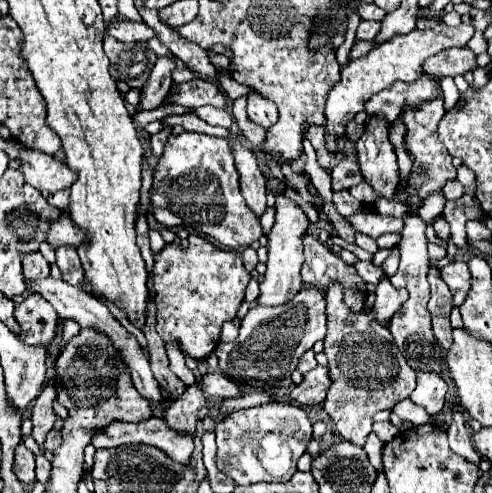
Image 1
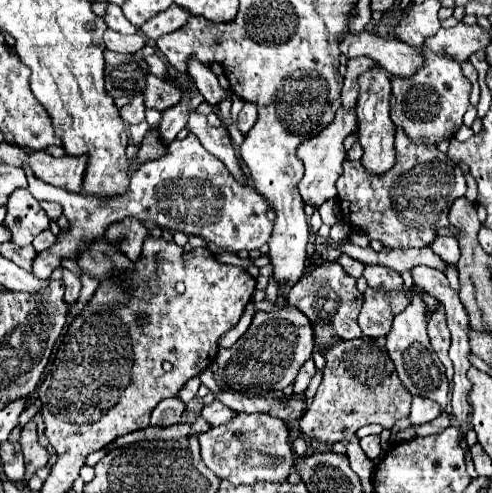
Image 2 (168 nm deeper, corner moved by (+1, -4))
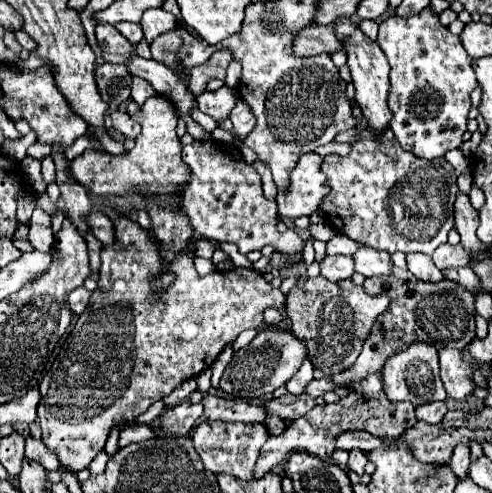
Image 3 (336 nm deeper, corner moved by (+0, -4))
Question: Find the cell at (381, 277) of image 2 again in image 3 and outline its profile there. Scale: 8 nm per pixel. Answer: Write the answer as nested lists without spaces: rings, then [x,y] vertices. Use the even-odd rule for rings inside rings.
[[[359,247],[359,251],[355,253],[355,271],[365,277],[387,275],[387,273],[391,273],[391,269],[393,269],[393,263],[391,263],[391,255],[387,251]]]

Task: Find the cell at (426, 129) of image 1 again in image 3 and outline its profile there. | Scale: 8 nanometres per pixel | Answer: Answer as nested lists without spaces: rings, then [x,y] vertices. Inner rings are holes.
[[[363,119],[361,139],[351,145],[351,153],[343,159],[339,155],[327,155],[323,161],[323,173],[327,175],[331,191],[321,201],[319,209],[327,215],[327,221],[335,225],[339,233],[355,239],[361,245],[383,249],[389,253],[419,251],[431,255],[441,243],[447,241],[447,233],[453,229],[453,203],[459,191],[453,165],[445,157],[437,157],[435,161],[423,161],[421,157],[407,153],[395,141],[391,129],[387,129],[381,139],[373,139],[367,121]]]

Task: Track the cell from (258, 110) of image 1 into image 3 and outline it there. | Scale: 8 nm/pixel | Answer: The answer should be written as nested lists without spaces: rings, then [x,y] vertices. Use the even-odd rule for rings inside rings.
[[[239,99],[237,101],[237,105],[235,105],[235,109],[231,111],[231,121],[233,121],[233,127],[235,127],[235,135],[237,137],[247,137],[247,133],[251,133],[251,129],[255,127],[255,117],[253,117],[253,113],[251,113],[251,107],[243,101],[243,99]]]

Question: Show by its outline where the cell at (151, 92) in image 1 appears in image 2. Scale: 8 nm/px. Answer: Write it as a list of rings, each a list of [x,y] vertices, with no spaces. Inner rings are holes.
[[[136,95],[130,105],[124,105],[120,107],[120,117],[130,123],[130,125],[136,125],[136,123],[142,123],[144,121],[144,105],[142,105],[142,95]]]

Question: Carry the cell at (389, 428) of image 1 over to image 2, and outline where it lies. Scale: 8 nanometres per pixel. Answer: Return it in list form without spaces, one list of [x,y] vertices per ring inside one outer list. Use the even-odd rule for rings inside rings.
[[[368,435],[368,437],[364,437],[364,439],[360,439],[360,447],[362,447],[362,451],[366,453],[366,457],[368,459],[378,459],[378,455],[380,455],[380,435]]]

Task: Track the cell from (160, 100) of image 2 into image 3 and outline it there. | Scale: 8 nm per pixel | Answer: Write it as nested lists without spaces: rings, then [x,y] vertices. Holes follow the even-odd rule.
[[[139,77],[133,79],[133,83],[131,83],[131,97],[133,97],[133,101],[137,105],[143,105],[149,97],[155,97],[155,95],[157,93],[155,93],[155,89],[151,89],[151,83],[149,81],[143,81]]]

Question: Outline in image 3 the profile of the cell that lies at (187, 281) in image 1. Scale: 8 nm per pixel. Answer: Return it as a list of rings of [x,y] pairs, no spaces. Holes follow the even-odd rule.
[[[95,201],[95,205],[115,221],[117,241],[111,247],[103,247],[97,289],[91,293],[85,313],[77,317],[75,325],[59,345],[53,365],[39,385],[41,403],[37,415],[43,429],[41,441],[59,457],[61,467],[71,473],[85,469],[93,457],[103,451],[115,423],[133,423],[155,401],[169,395],[183,381],[209,369],[223,347],[233,343],[241,331],[253,327],[263,329],[263,311],[267,307],[277,307],[283,313],[279,327],[287,327],[285,295],[271,287],[271,283],[267,283],[255,269],[213,271],[201,277],[195,271],[193,257],[189,253],[179,253],[175,261],[163,261],[159,241],[155,241],[147,229],[129,217],[117,215],[105,201]],[[167,269],[175,273],[175,281],[163,289],[163,293],[155,293],[151,289],[151,281]]]

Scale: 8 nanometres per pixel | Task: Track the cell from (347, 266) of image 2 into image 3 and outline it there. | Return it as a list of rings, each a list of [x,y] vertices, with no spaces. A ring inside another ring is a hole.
[[[335,255],[335,257],[325,257],[321,261],[321,275],[329,281],[343,281],[351,279],[355,273],[355,259],[349,255]]]

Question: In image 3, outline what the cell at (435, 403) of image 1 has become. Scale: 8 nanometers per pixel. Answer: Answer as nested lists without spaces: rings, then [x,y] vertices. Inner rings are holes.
[[[427,403],[427,405],[417,407],[417,419],[427,421],[427,423],[439,423],[445,413],[447,413],[445,403]]]

